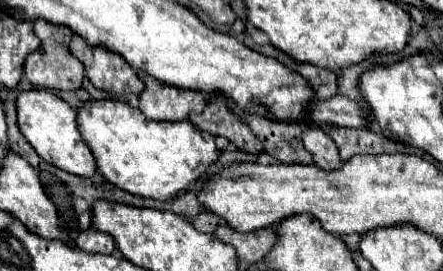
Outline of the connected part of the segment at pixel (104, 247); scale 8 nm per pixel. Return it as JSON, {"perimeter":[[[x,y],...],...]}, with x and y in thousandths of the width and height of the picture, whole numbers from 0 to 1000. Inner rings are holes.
{"perimeter":[[[203,838],[199,852],[185,852],[176,867],[176,882],[172,882],[172,904],[185,926],[203,926],[203,934],[244,934],[244,941],[257,934],[257,889],[253,889],[253,875],[217,852],[212,838]]]}

